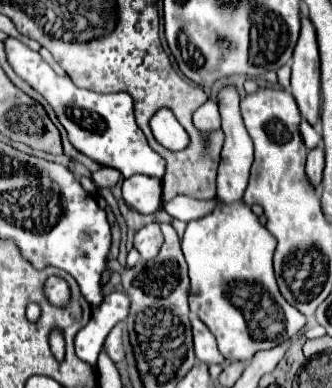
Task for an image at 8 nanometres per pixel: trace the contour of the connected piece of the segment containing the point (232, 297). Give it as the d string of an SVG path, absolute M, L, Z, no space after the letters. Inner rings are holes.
M233 85L219 91L219 111L221 111L221 129L225 131L225 145L221 151L221 163L217 173L217 195L215 195L215 199L219 199L219 205L209 215L187 223L181 249L185 251L185 261L189 265L189 279L191 279L189 309L197 313L197 317L215 335L219 351L225 359L249 361L253 353L263 349L273 349L281 341L297 337L299 331L307 325L307 317L303 317L303 313L299 313L293 305L289 305L285 297L279 293L273 275L273 251L277 241L271 237L271 233L259 221L259 217L251 211L251 207L245 205L243 201L243 193L249 181L249 169L253 163L253 143L243 125L239 113L239 95Z

